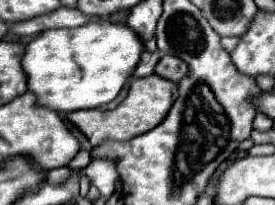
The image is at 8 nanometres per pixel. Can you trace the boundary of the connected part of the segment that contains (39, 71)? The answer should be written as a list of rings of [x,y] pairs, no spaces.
[[[105,20],[81,28],[41,32],[25,44],[21,66],[27,74],[27,90],[35,94],[39,108],[73,112],[109,104],[133,74],[141,52],[143,44],[127,24],[111,24]]]

